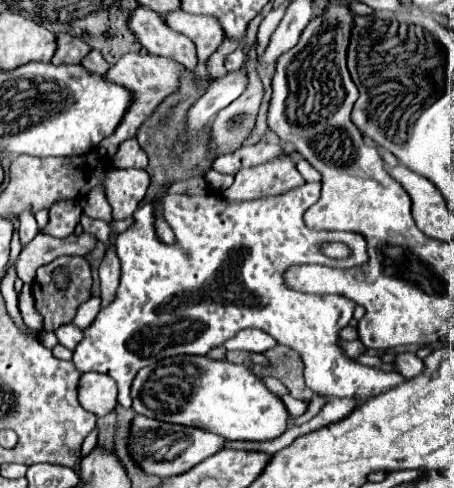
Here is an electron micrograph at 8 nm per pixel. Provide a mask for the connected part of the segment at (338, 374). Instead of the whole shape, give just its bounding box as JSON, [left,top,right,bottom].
[74,184,406,408]

